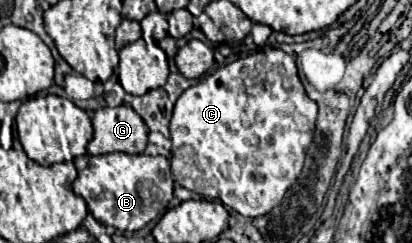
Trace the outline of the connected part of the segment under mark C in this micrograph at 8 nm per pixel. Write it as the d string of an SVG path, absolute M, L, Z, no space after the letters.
M264 48L252 56L240 58L218 68L198 84L190 86L176 100L170 120L172 140L172 176L174 182L206 196L220 200L246 218L260 218L276 208L288 188L296 182L304 168L306 148L310 148L318 120L318 104L308 98L298 76L296 56L282 48Z

